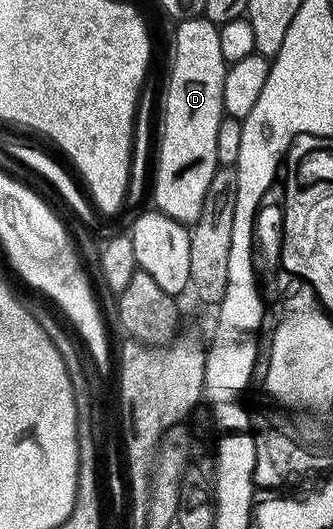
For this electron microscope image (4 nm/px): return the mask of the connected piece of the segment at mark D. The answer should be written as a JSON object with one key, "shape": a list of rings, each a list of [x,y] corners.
{"shape":[[[205,16],[187,18],[177,23],[178,31],[174,34],[174,63],[170,66],[170,79],[166,82],[166,103],[162,106],[162,143],[158,146],[158,167],[154,170],[154,202],[153,205],[162,213],[172,216],[172,220],[183,224],[192,224],[200,216],[200,208],[204,208],[204,192],[208,192],[208,184],[212,184],[212,176],[217,172],[216,132],[220,129],[220,120],[224,116],[224,76],[228,63],[220,56],[220,32],[215,23],[209,22]]]}

